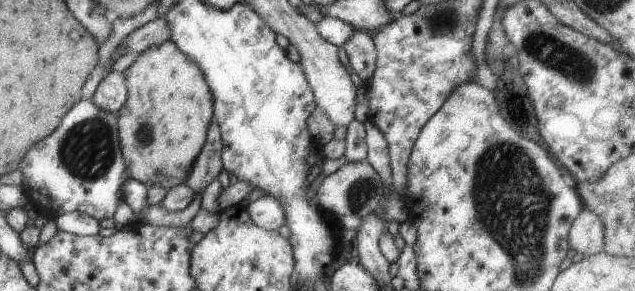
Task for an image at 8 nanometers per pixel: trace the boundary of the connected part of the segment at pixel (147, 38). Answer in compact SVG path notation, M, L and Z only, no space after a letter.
M157 17L141 27L130 31L123 41L123 54L140 52L151 45L161 45L169 40L169 29L165 17Z

